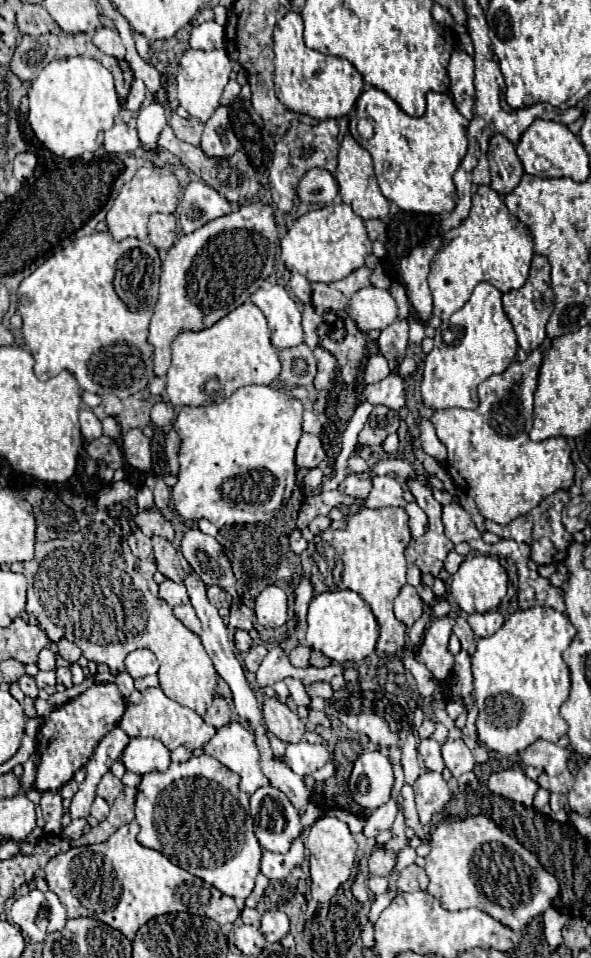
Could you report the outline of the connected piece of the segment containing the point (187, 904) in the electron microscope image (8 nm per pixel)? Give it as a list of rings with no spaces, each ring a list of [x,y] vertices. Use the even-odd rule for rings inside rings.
[[[132,820],[130,824],[120,826],[102,844],[70,848],[68,852],[50,858],[44,870],[46,882],[68,910],[68,918],[98,918],[120,930],[128,940],[134,940],[136,930],[160,914],[190,912],[212,918],[220,926],[234,922],[240,916],[240,910],[230,896],[224,896],[212,884],[172,864],[164,854],[138,844],[138,830],[138,822]]]

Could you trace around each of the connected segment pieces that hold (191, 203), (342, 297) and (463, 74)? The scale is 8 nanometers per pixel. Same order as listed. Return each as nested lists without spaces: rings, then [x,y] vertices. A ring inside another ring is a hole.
[[[202,180],[190,182],[184,188],[184,196],[178,204],[178,216],[184,234],[198,230],[206,222],[226,216],[228,212],[232,212],[232,204]]]
[[[366,266],[354,270],[350,276],[330,282],[330,284],[312,284],[312,306],[318,314],[336,312],[342,314],[346,304],[350,302],[352,294],[364,286],[370,286],[370,270]]]
[[[456,50],[448,62],[448,74],[454,104],[458,112],[470,120],[474,116],[474,102],[476,102],[474,58],[464,50]]]

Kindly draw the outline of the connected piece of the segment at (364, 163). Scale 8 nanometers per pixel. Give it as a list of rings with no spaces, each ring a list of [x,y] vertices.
[[[346,134],[342,144],[340,144],[340,154],[338,154],[338,168],[336,168],[336,180],[340,186],[340,196],[342,202],[352,206],[352,210],[362,218],[362,220],[370,220],[370,218],[386,218],[388,216],[388,200],[382,196],[378,184],[376,184],[376,176],[374,170],[370,168],[372,158],[370,154],[350,136]]]

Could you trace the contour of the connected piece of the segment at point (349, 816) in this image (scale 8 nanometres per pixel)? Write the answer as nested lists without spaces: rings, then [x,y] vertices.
[[[332,808],[332,810],[328,810],[328,814],[340,818],[342,822],[346,822],[352,834],[360,834],[362,828],[364,828],[364,820],[362,820],[362,818],[358,818],[358,816],[352,814],[352,812],[346,812],[346,810],[342,810],[342,808]]]

